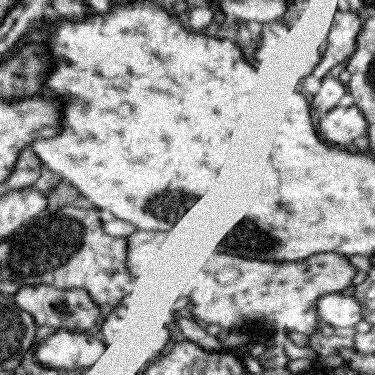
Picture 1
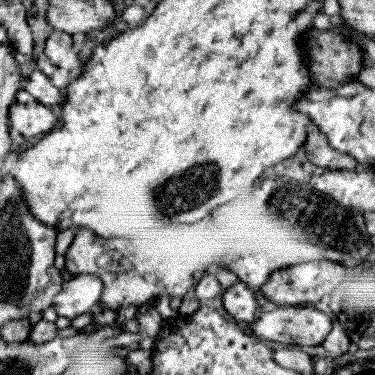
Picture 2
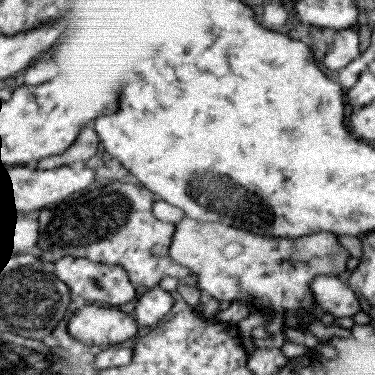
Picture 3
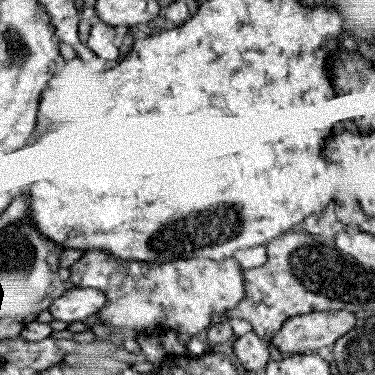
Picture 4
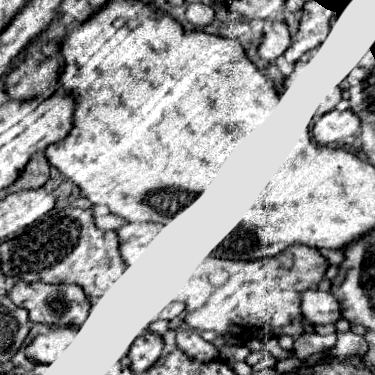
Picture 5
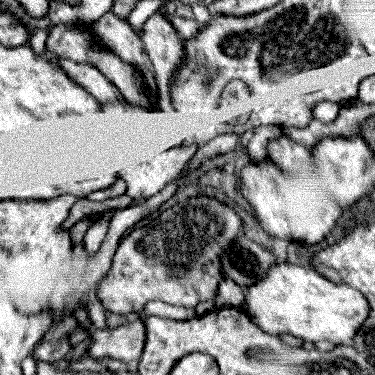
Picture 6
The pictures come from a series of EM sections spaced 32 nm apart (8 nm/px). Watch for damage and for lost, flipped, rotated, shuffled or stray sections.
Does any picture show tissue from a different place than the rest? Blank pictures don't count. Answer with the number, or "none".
6

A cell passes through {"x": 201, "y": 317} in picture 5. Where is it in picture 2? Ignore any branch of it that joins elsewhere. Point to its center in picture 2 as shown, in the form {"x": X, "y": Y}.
{"x": 134, "y": 269}

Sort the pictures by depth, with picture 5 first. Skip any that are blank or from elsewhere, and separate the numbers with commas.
5, 1, 3, 4, 2

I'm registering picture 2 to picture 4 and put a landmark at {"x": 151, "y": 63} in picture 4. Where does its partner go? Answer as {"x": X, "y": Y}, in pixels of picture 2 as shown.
{"x": 118, "y": 70}

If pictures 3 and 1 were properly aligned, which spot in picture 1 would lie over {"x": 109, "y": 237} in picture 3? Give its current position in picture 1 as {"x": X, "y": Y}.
{"x": 67, "y": 261}

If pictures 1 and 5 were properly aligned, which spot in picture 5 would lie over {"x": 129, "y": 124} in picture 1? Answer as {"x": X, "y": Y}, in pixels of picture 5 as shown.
{"x": 120, "y": 118}

